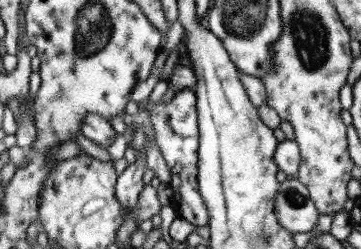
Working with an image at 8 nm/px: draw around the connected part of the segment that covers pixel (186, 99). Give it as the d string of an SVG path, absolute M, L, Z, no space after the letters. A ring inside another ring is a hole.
M183 87L174 93L173 99L161 103L160 99L154 100L152 108L148 111L150 123L154 130L154 143L157 145L161 156L170 172L168 185L173 189L170 204L176 216L197 226L205 226L208 221L207 209L199 194L196 179L197 149L198 149L198 124L195 108L194 91Z

